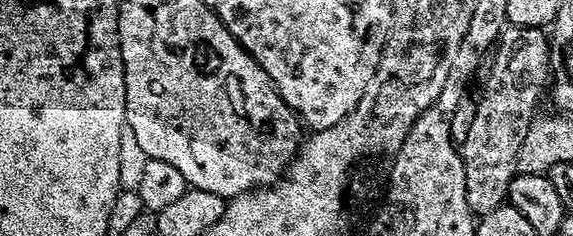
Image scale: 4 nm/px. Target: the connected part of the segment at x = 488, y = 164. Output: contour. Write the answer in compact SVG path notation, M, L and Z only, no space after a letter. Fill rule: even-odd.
M507 25L506 29L498 35L498 41L488 62L489 66L486 83L482 86L482 99L477 99L472 125L468 127L468 136L460 143L468 204L478 216L492 212L507 201L510 185L514 175L518 173L520 144L524 144L524 136L528 136L528 128L536 117L534 109L537 108L542 93L545 90L547 93L548 83L551 81L550 39L547 31L532 26Z

